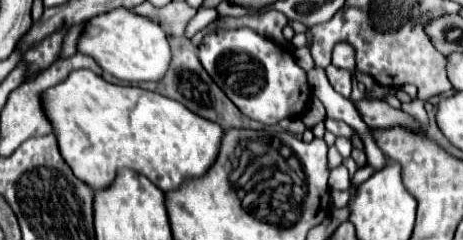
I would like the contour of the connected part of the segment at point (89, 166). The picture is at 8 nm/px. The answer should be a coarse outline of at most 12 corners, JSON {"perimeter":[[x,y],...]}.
{"perimeter":[[91,69],[43,93],[91,189],[161,191],[211,167],[219,125]]}

